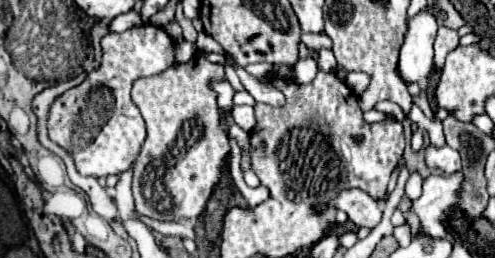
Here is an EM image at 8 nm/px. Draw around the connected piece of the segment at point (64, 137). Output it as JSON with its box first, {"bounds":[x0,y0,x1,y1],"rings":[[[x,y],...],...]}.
{"bounds":[48,24,174,176],"rings":[[[146,24],[122,34],[106,34],[100,40],[102,62],[82,84],[58,96],[48,110],[48,136],[62,146],[74,160],[76,170],[84,176],[110,176],[130,168],[140,152],[146,128],[140,110],[132,102],[132,84],[138,78],[158,76],[174,60],[174,40],[158,26]]]}

